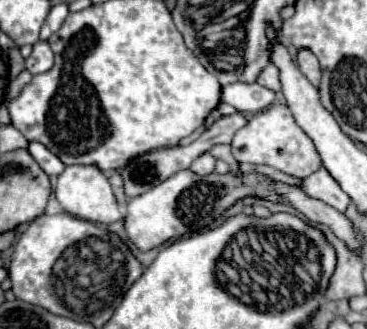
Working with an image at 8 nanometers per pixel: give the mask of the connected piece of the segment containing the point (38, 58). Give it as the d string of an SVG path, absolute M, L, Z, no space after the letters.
M37 42L33 46L31 56L25 62L25 70L29 70L31 74L41 74L41 72L51 70L53 64L55 64L55 58L53 58L53 50L49 48L49 44L47 42Z

